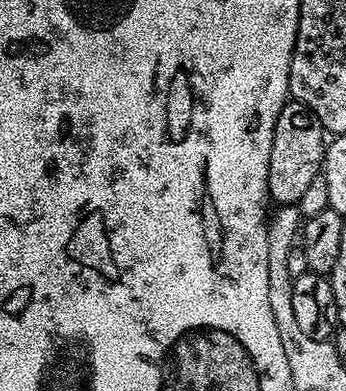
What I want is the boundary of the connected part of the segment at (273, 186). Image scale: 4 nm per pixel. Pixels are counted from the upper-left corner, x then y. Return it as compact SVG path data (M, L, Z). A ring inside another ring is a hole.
M287 100L278 115L278 123L274 123L274 139L270 147L270 167L268 168L268 196L277 206L299 205L302 195L316 177L321 176L324 167L324 147L326 134L318 115L306 107L301 101Z

